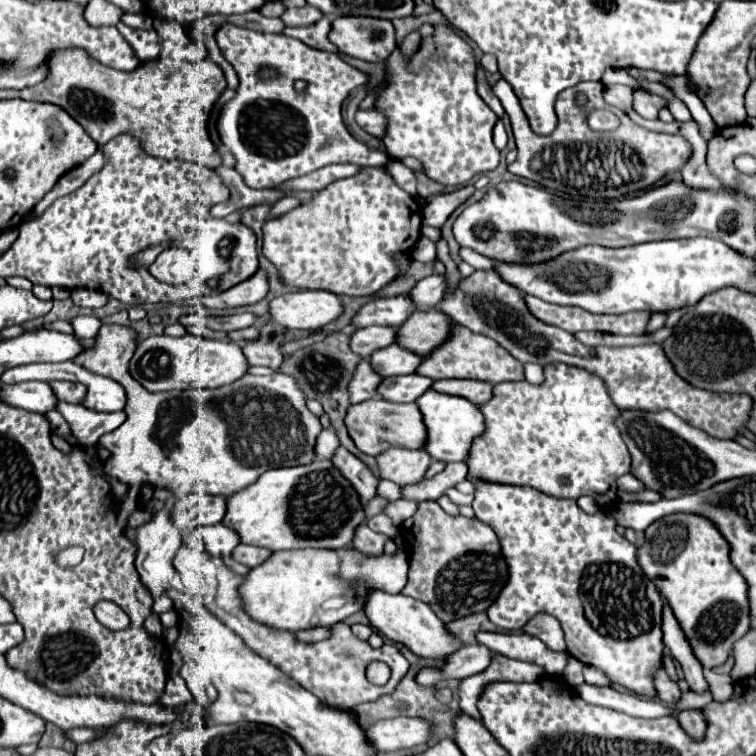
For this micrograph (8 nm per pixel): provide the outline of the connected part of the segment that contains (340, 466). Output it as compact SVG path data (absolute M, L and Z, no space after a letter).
M340 445L332 455L332 463L354 485L354 489L362 499L362 505L374 497L378 487L378 477L356 455L348 453L348 449L342 449Z

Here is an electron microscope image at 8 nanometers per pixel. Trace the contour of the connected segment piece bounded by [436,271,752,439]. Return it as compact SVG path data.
M474 271L470 277L462 279L456 289L452 293L448 293L438 305L438 311L450 315L458 325L468 327L474 333L486 335L490 339L494 339L498 345L502 345L508 353L512 353L520 363L538 363L542 367L550 365L550 363L566 363L566 365L574 365L574 367L582 367L588 373L594 373L598 377L604 379L606 387L610 389L610 397L612 401L622 409L622 411L630 411L630 409L638 409L638 411L648 411L648 413L658 413L658 411L672 411L674 415L682 417L688 425L694 425L696 429L702 429L706 433L710 433L712 437L718 439L732 439L736 437L736 429L746 425L746 419L750 417L752 411L752 399L748 395L728 395L728 393L712 393L712 391L704 391L698 387L692 387L690 383L686 383L682 377L676 375L672 363L666 359L662 347L658 343L652 345L638 345L638 347L598 347L598 349L590 349L586 345L582 345L574 335L570 335L564 329L556 329L552 325L546 325L542 321L536 321L536 317L530 313L530 309L526 309L526 301L524 301L524 293L502 281L502 277L498 277L496 271Z

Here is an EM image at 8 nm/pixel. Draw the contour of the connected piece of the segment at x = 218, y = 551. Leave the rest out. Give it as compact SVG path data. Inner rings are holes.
M222 523L210 525L210 527L200 527L196 531L196 535L202 537L202 543L212 557L228 557L234 551L234 547L240 545L238 533L234 533L230 527L222 525Z

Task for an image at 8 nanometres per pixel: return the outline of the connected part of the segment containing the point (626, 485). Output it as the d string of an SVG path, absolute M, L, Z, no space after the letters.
M625 474L618 478L617 485L619 489L628 492L643 491L646 489L645 485L638 481L633 475Z

